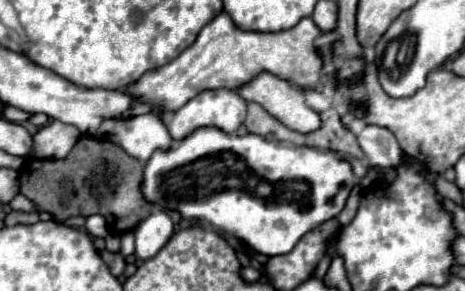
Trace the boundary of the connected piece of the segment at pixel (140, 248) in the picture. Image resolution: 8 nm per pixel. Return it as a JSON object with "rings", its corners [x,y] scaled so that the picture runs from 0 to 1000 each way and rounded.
{"rings":[[[355,725],[325,732],[312,759],[303,759],[290,794],[290,883],[295,890],[325,890],[342,869],[342,856],[363,828],[372,808],[372,766]]]}

